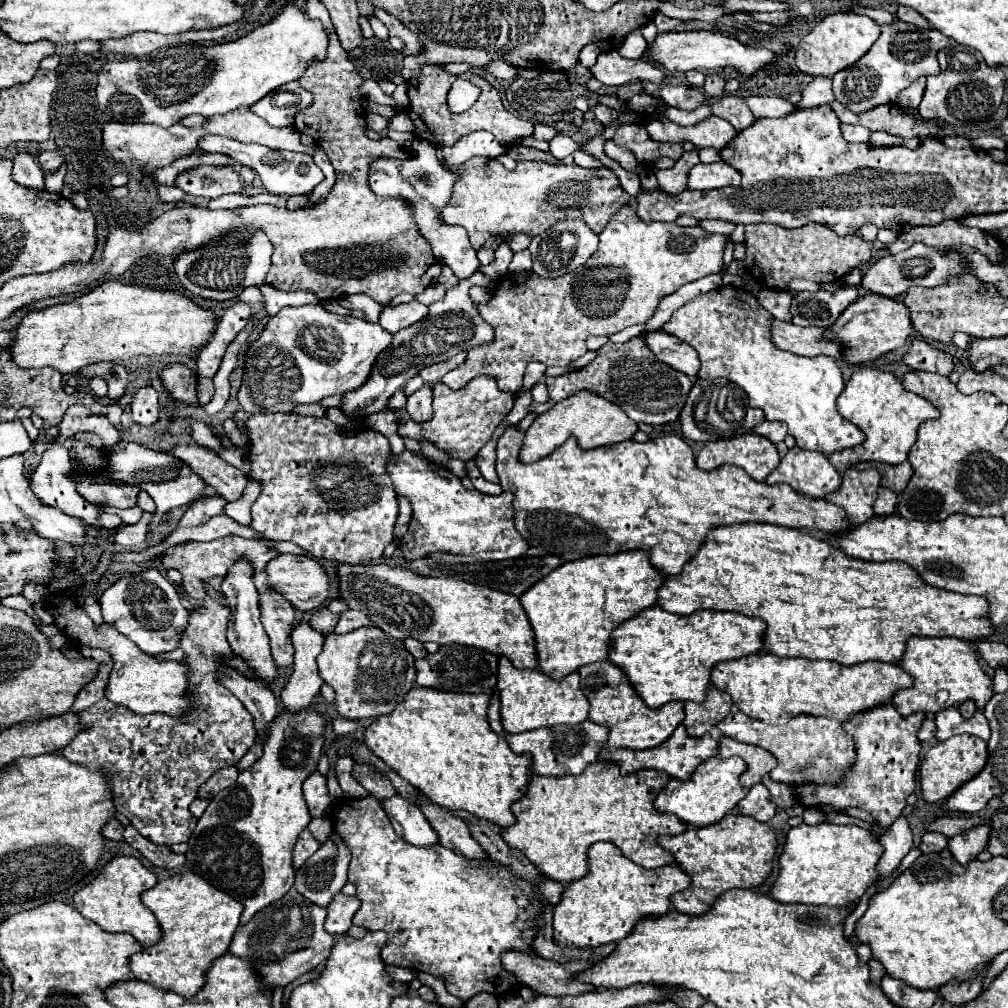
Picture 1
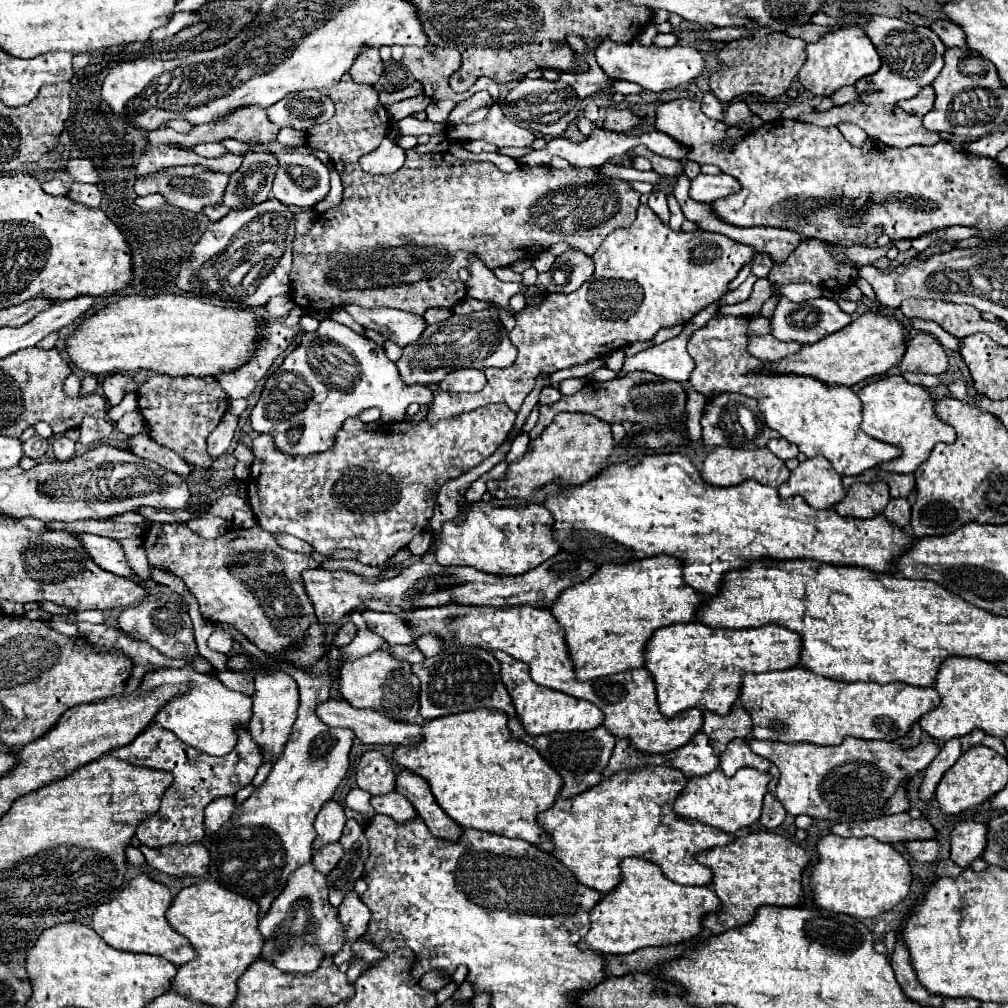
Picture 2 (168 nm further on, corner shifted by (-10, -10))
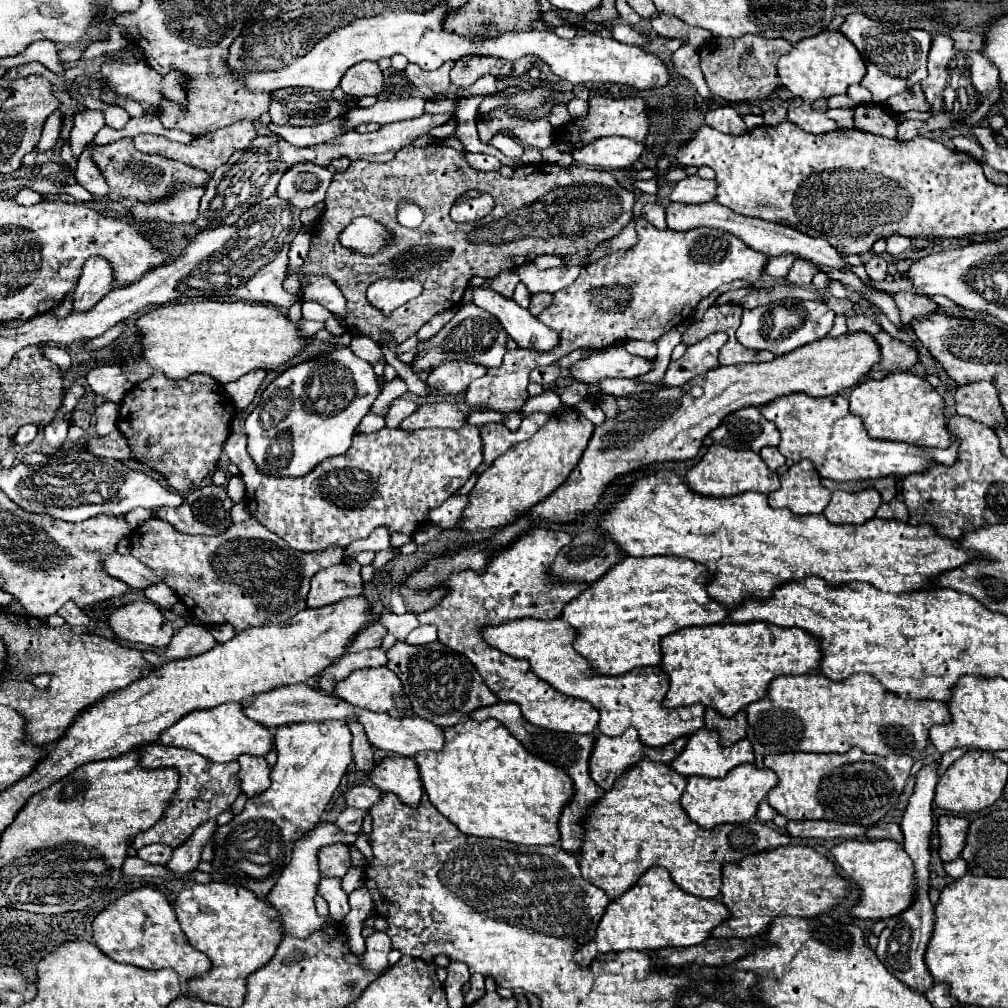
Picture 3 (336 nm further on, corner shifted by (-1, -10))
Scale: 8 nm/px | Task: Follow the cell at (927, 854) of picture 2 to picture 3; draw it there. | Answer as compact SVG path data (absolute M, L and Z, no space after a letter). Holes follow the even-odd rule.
M877 823L867 833L869 839L893 839L895 843L903 845L903 833L897 823Z

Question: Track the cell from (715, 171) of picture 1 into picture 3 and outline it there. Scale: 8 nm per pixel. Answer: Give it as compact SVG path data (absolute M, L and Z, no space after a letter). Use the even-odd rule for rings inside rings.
M691 175L675 185L669 199L679 203L707 203L713 201L715 195L717 195L715 179L701 179L699 175Z

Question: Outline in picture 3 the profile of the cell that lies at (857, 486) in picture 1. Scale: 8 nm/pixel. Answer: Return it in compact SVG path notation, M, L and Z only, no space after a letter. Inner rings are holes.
M865 489L859 493L835 491L823 513L831 523L857 525L873 519L879 505L881 505L881 495L875 489Z

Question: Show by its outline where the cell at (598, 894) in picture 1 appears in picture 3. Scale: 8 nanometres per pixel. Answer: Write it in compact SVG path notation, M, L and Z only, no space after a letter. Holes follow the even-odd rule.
M665 867L647 869L639 881L621 897L609 903L591 941L574 953L579 965L586 967L599 953L609 951L657 951L663 947L691 947L703 943L711 929L729 917L727 907L719 899L701 899L679 889Z

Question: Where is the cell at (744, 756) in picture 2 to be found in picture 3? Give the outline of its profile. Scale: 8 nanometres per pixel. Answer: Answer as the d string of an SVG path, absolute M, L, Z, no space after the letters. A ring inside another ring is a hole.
M701 729L689 737L685 751L671 761L671 767L685 777L701 775L721 779L733 767L753 763L753 759L753 747L747 739L741 739L731 747L721 747L717 733Z

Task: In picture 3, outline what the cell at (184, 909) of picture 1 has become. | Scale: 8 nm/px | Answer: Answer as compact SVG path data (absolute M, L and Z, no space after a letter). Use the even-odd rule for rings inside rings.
M215 881L205 883L205 885L197 883L181 891L177 901L173 903L173 909L189 943L195 949L203 951L211 961L211 969L207 973L187 981L187 995L197 997L207 1003L223 1005L223 1007L239 1007L245 997L245 977L257 971L261 965L265 965L265 961L269 961L275 955L275 949L281 941L281 923L277 919L275 909L267 901L257 899L249 889Z

